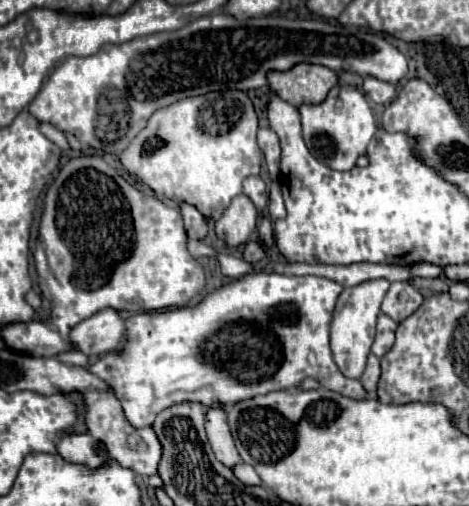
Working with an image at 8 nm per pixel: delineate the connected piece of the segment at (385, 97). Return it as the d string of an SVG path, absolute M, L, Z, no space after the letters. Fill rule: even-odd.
M366 76L364 78L364 92L374 104L388 104L394 98L396 88L392 84L388 84L388 82L382 82L382 80L376 80L372 76Z

